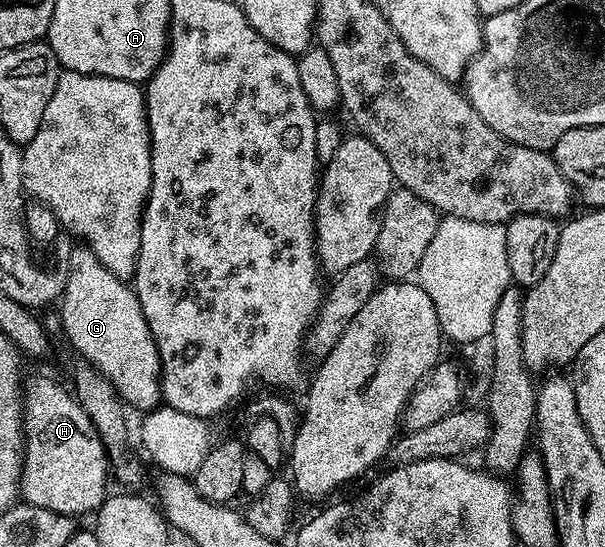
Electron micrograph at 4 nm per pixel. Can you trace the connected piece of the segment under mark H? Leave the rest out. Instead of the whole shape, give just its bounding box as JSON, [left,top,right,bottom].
[20,379,108,517]

